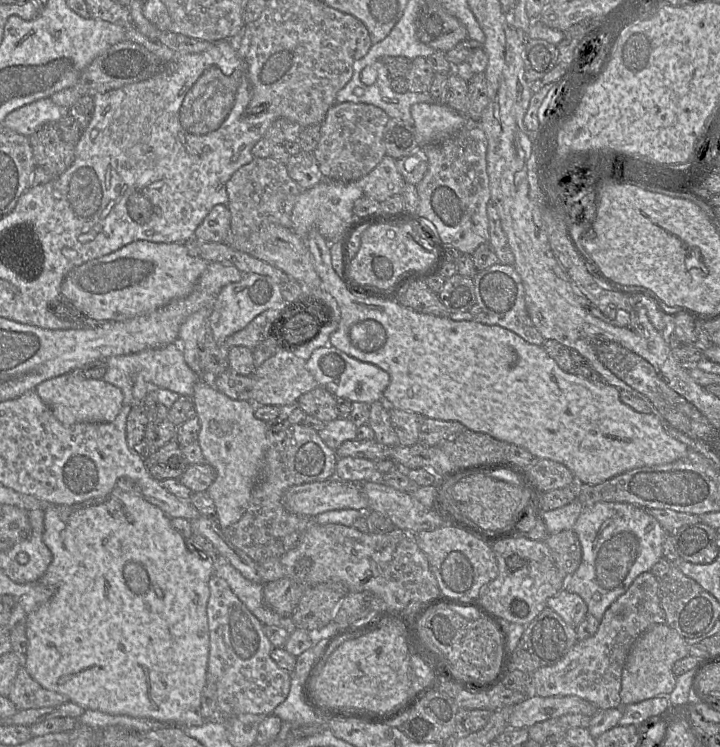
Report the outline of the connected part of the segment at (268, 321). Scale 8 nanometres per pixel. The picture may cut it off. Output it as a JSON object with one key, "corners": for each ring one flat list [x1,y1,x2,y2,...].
{"corners":[[287,302,278,304,258,315,244,329,229,336,224,346,227,348,244,346,253,351,259,343,268,337,269,328,273,321,282,313,285,303]]}

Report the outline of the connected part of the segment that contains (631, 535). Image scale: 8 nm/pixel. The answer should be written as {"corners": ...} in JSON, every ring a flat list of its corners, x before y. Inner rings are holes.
{"corners":[[624,502,584,505,573,530,581,545,582,558,564,589,578,594,585,601,588,613,599,621,634,579,641,573,650,571,663,557,663,542,668,534,644,508]]}

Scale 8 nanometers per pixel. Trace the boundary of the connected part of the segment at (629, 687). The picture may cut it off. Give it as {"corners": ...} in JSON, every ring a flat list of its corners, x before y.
{"corners":[[666,623,654,624,635,640,622,671,620,697,622,705,635,704,657,696,669,696,676,684,674,664,689,655,689,646,676,630]]}

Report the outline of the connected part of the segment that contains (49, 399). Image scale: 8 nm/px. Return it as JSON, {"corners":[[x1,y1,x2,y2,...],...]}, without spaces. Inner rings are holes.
{"corners":[[74,373,45,380,34,390,55,418,65,426,77,423,110,423,124,406,123,393,116,386,102,379,88,379]]}

